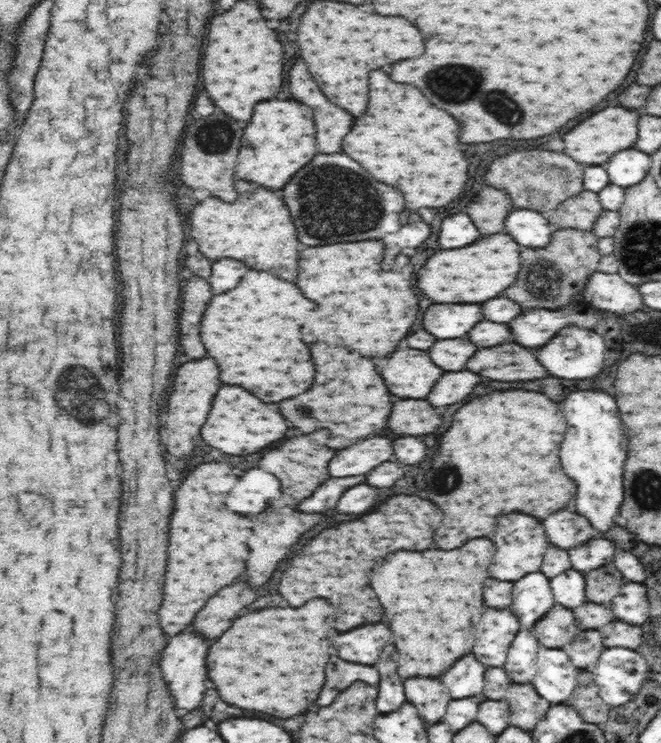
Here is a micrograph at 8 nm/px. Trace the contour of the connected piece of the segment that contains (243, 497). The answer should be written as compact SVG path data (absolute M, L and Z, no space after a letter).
M252 468L244 472L240 482L228 492L226 506L238 514L258 514L272 498L280 498L280 482L276 476Z

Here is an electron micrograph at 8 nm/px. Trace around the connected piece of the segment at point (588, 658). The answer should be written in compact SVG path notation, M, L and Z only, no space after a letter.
M586 630L576 634L576 638L563 649L574 666L590 670L604 650L604 646L602 646L602 636L598 630Z

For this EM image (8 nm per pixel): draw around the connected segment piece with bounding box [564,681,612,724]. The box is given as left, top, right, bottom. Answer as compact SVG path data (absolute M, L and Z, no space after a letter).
M593 681L588 682L588 684L578 682L564 704L574 708L582 717L582 720L590 724L606 722L608 720L608 712L612 708L600 698L598 687Z

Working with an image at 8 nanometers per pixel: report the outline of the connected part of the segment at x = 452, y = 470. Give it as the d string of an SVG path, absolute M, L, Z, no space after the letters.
M504 390L504 392L492 392L492 394L486 394L486 396L480 396L480 398L474 398L472 402L464 404L456 414L454 414L454 420L450 424L450 428L444 432L444 436L440 438L440 444L438 444L438 454L432 458L432 468L426 476L426 494L432 502L436 502L442 510L444 510L444 520L442 526L436 530L436 544L438 548L442 550L448 550L448 548L460 548L460 544L472 540L472 538L482 538L482 536L492 536L492 530L494 526L498 524L498 516L504 516L504 514L510 514L510 512L528 512L530 516L536 516L536 518L546 518L562 508L566 508L568 500L574 498L576 494L576 484L572 478L568 478L558 462L558 450L560 450L560 442L564 440L564 436L560 432L566 432L566 420L562 416L562 412L558 410L558 406L546 398L544 394L540 392L530 392L530 390Z

